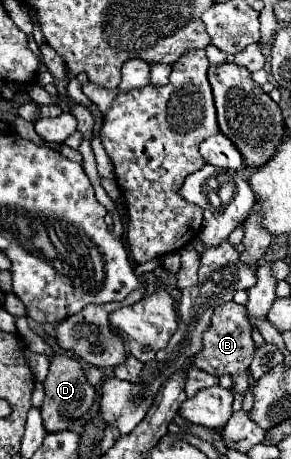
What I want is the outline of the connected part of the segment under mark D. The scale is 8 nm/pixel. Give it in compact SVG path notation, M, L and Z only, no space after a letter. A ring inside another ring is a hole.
M69 355L52 356L49 375L43 381L43 385L45 385L45 401L41 407L41 417L43 417L43 427L47 433L67 431L73 425L73 421L81 419L83 413L87 413L95 397L95 389L87 383L81 363Z

